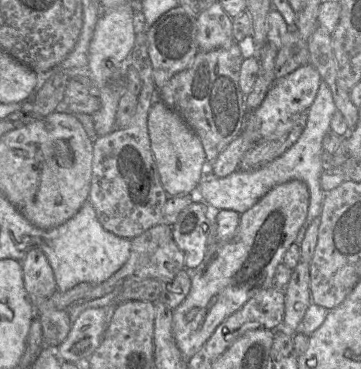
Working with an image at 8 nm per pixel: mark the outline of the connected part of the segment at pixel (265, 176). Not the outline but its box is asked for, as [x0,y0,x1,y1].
[195,80,337,245]

